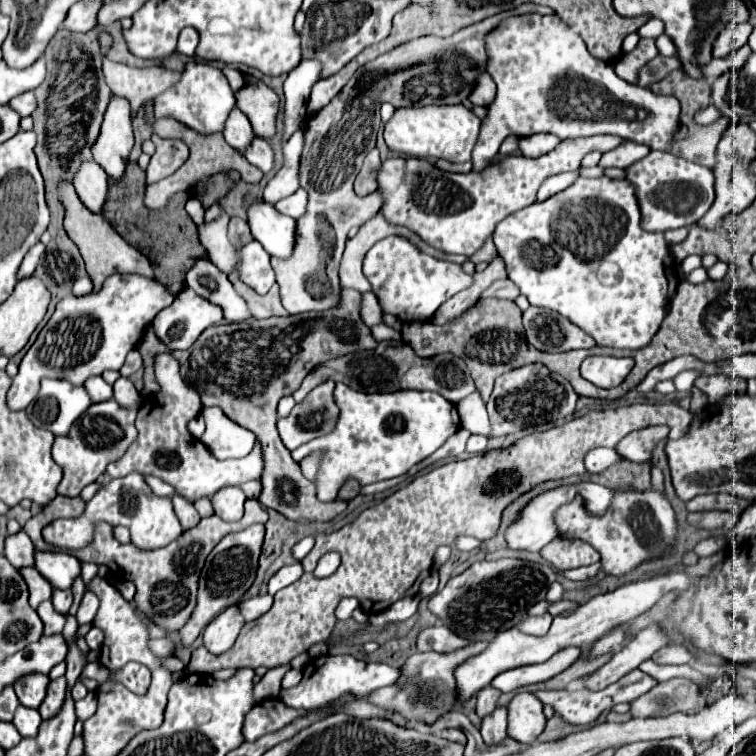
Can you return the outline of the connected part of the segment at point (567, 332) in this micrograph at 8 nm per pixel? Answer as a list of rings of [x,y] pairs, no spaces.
[[[529,307],[523,313],[523,325],[527,341],[539,351],[561,353],[571,349],[589,349],[595,343],[583,329],[549,309]]]

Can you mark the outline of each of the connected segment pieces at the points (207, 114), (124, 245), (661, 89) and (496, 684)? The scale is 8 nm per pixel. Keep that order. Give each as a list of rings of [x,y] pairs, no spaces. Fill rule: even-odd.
[[[189,63],[183,71],[183,79],[177,83],[177,91],[167,91],[155,103],[161,101],[161,117],[173,117],[185,127],[207,137],[213,133],[223,133],[229,113],[235,109],[235,93],[227,83],[221,69],[203,63]]]
[[[63,183],[59,187],[59,195],[63,199],[63,205],[67,209],[67,215],[65,215],[65,229],[71,237],[71,241],[75,241],[75,245],[79,247],[81,255],[83,255],[83,261],[85,261],[85,267],[87,267],[87,273],[89,277],[93,279],[95,283],[95,291],[99,291],[103,287],[103,281],[115,273],[137,273],[137,275],[143,275],[143,277],[149,277],[149,279],[155,279],[155,271],[149,263],[149,259],[139,253],[135,247],[131,247],[105,219],[103,215],[95,215],[91,213],[77,197],[73,185],[69,183]]]
[[[673,71],[663,81],[651,85],[653,93],[675,95],[681,103],[683,125],[693,123],[695,115],[711,105],[711,85],[705,81],[693,81],[683,71]]]
[[[567,647],[559,653],[555,653],[555,657],[545,661],[543,665],[529,665],[529,667],[525,665],[525,667],[517,667],[517,669],[509,669],[509,671],[499,673],[491,681],[491,687],[501,693],[513,693],[525,685],[549,681],[555,675],[563,673],[567,667],[571,667],[579,659],[579,655],[581,655],[579,647]]]

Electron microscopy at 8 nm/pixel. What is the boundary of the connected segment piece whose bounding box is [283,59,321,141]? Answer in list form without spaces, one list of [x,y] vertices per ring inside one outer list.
[[[301,59],[301,63],[289,73],[285,89],[285,141],[297,131],[299,123],[305,119],[305,107],[311,87],[321,79],[321,61]]]

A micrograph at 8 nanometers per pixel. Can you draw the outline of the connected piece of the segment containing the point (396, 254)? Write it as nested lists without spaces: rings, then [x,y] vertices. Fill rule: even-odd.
[[[397,235],[381,239],[367,252],[362,271],[373,285],[383,313],[391,313],[401,321],[429,321],[447,299],[473,285],[473,277],[467,275],[461,265],[433,259],[409,239]]]

